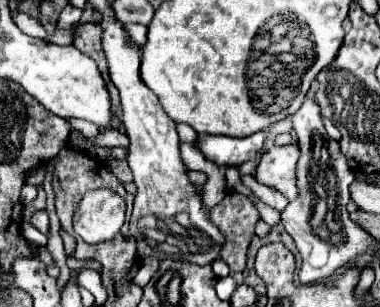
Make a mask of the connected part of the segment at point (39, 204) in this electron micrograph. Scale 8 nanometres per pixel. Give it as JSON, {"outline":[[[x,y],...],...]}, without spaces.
{"outline":[[[37,187],[36,199],[24,205],[24,221],[28,221],[28,217],[34,213],[34,211],[45,210],[46,208],[46,193],[42,187]]]}

